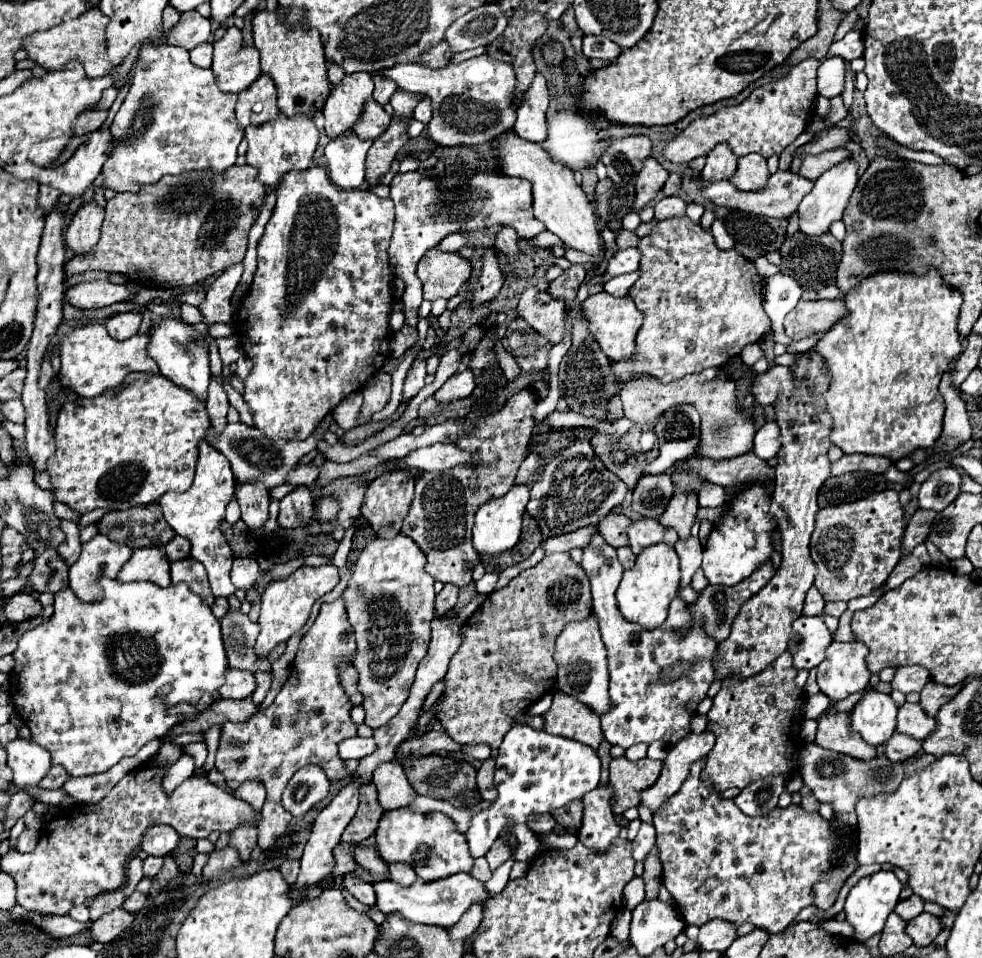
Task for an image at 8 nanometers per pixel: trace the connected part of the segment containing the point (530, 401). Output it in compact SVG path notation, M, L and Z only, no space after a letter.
M531 389L515 393L507 403L479 417L473 429L467 427L467 417L455 417L459 427L455 445L471 453L467 465L457 465L455 469L445 469L439 473L423 473L415 483L415 499L403 521L403 533L409 535L421 551L427 555L425 571L441 583L451 583L455 587L465 587L471 583L471 571L479 563L479 553L471 545L471 527L475 511L489 499L505 495L513 483L515 473L529 453L529 439L535 427L533 409L537 397Z

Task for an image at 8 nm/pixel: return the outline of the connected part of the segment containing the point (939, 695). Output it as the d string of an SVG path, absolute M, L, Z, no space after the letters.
M929 681L923 691L921 691L921 699L919 699L919 705L923 707L923 711L929 715L929 717L935 717L939 707L945 705L947 701L951 701L957 693L959 693L961 685L955 685L955 687L945 687L945 685L939 685L935 681Z

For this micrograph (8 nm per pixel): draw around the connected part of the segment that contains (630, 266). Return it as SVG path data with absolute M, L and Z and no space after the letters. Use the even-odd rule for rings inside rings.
M629 247L629 249L619 249L613 257L611 257L611 261L609 261L609 265L607 265L607 279L611 279L611 277L617 277L617 275L623 275L623 273L633 273L633 271L637 271L639 269L639 259L641 259L641 253L639 253L639 249L633 249L633 247Z

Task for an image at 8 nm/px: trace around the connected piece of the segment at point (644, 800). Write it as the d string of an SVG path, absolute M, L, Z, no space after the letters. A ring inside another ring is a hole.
M703 731L701 735L691 733L689 737L683 737L679 743L675 743L667 759L663 761L663 769L655 785L643 789L639 805L651 809L651 813L663 807L681 789L683 781L689 775L691 763L707 757L713 745L715 745L715 735L709 731Z

